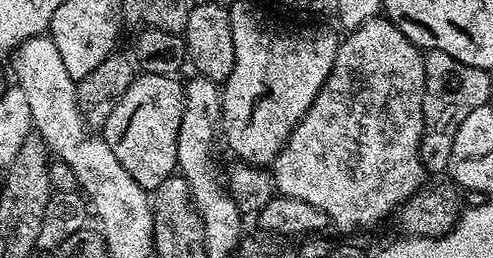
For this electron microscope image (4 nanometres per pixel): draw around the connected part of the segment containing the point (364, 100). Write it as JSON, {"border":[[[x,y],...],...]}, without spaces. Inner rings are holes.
{"border":[[[385,16],[372,18],[360,24],[356,29],[349,31],[339,41],[338,51],[334,56],[334,63],[330,69],[330,75],[324,80],[322,87],[316,92],[312,104],[304,112],[304,116],[294,126],[294,131],[286,137],[286,143],[272,163],[272,179],[275,191],[281,197],[292,200],[302,200],[304,204],[312,204],[312,208],[320,208],[324,212],[331,227],[343,230],[343,235],[350,236],[353,230],[370,230],[377,222],[382,222],[394,209],[405,207],[413,199],[414,195],[423,189],[424,171],[422,161],[418,155],[420,140],[422,139],[422,92],[424,88],[424,60],[423,51],[396,28],[396,24]]]}

